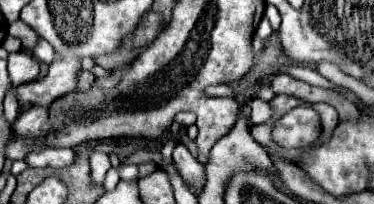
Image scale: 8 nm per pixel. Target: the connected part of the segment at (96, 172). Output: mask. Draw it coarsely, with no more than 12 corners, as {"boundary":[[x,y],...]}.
{"boundary":[[92,150],[90,176],[92,182],[102,184],[110,170],[110,156]]}

